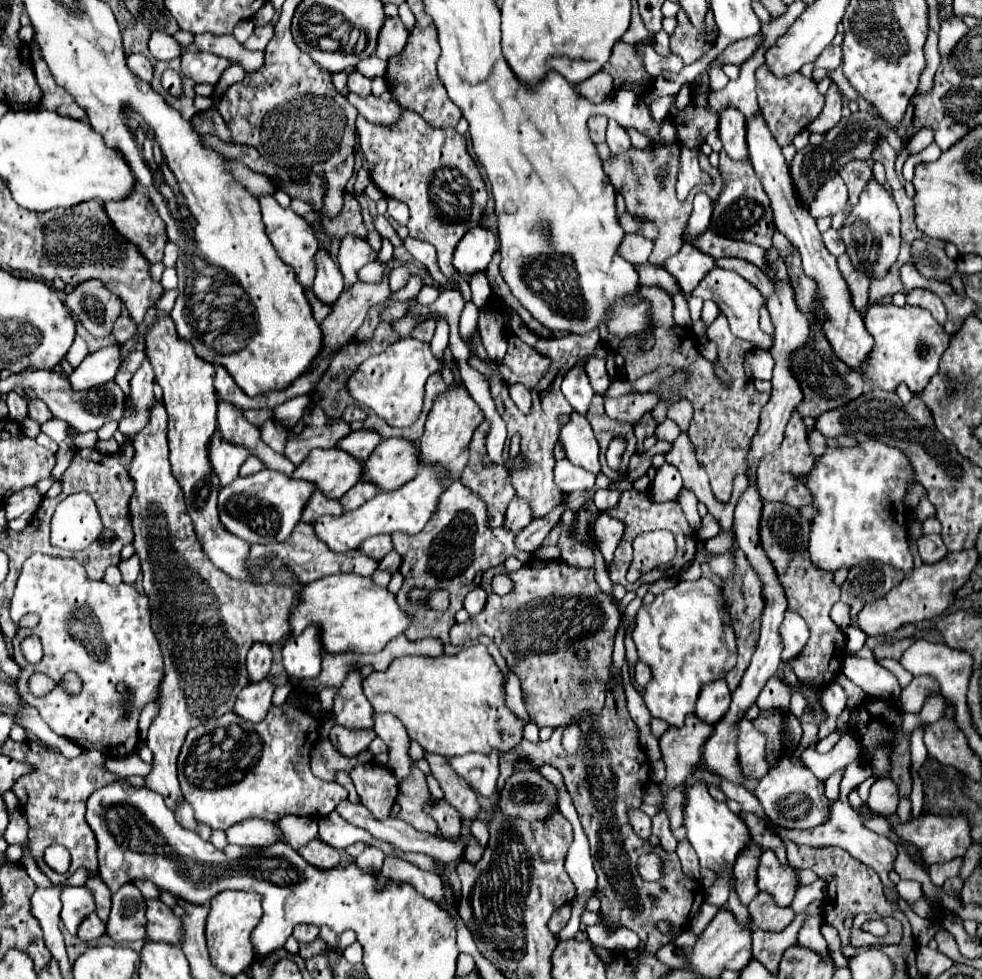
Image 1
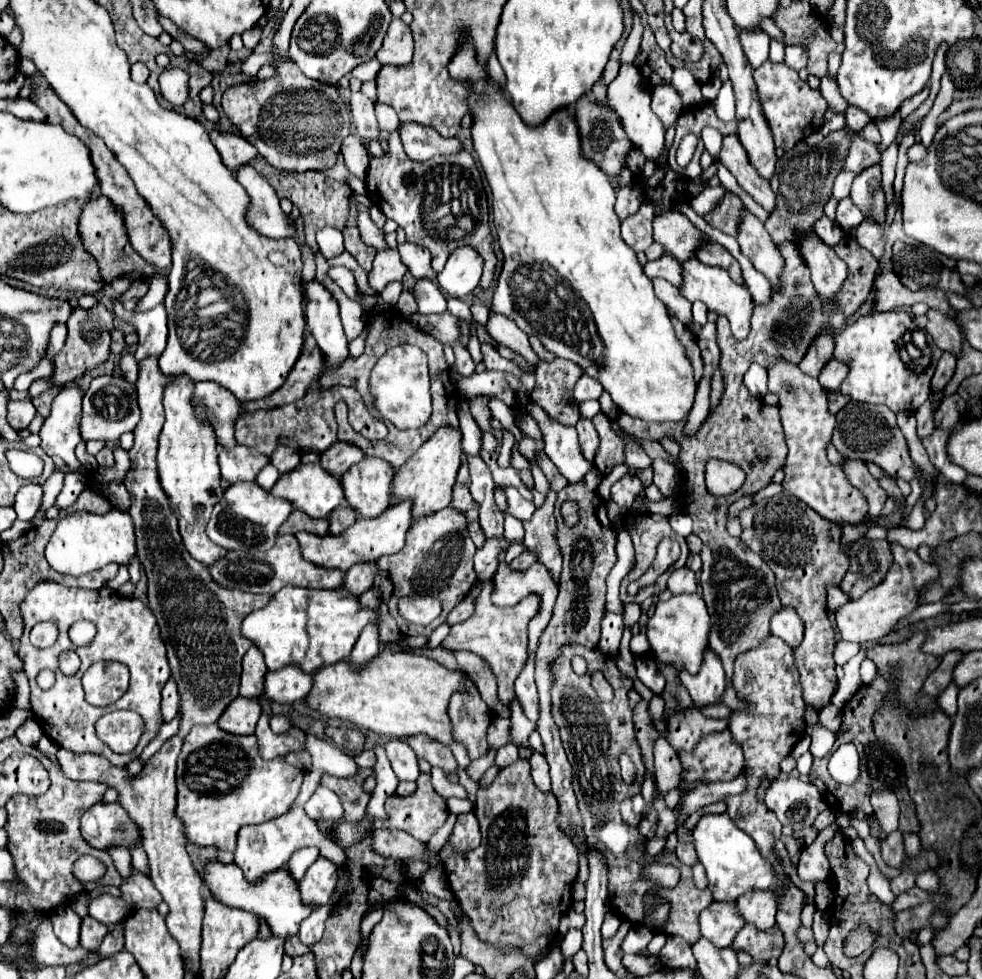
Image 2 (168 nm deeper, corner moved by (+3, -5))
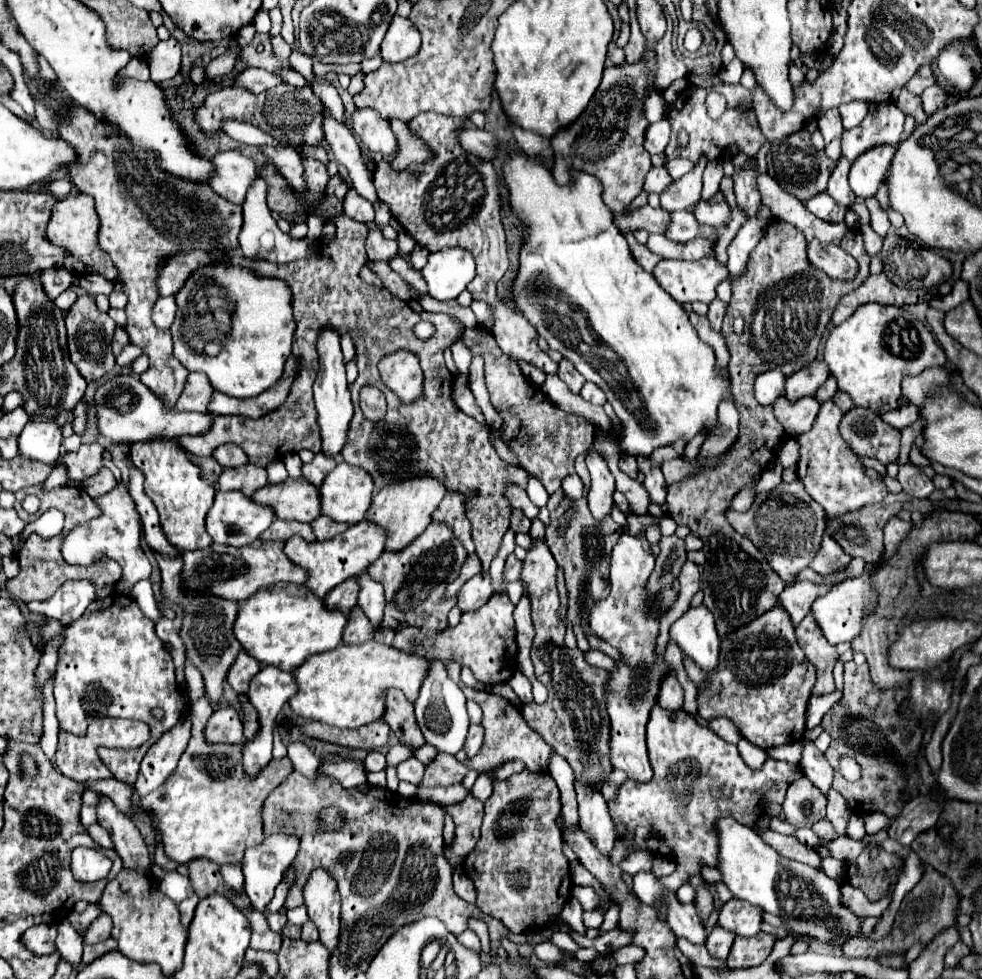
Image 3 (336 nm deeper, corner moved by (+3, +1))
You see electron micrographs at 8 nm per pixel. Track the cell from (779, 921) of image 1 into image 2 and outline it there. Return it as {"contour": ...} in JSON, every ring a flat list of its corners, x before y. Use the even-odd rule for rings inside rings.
{"contour":[[744,924,744,928,736,934,732,948,750,952,754,962,778,960,784,950,784,934,778,926,768,928,766,932,758,932,754,924]]}

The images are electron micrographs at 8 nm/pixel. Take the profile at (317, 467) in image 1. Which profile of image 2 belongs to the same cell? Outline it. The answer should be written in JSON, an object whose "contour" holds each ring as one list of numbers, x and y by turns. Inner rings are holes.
{"contour":[[318,462,300,464,292,472,280,476,270,492,290,500,294,508,310,514,312,518,324,518,344,502,340,478,326,474]]}

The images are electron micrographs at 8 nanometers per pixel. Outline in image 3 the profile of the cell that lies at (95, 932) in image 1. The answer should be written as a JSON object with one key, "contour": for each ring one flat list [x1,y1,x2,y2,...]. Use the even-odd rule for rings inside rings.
{"contour":[[100,914,92,926,88,928,88,934,84,938,86,944,96,944,96,942,102,942,106,938,110,938,110,930,112,930,112,922,110,922,110,916,108,914]]}

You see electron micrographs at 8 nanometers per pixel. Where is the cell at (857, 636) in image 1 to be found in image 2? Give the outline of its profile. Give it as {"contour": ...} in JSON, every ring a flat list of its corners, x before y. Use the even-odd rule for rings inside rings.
{"contour":[[860,650,860,654,854,656,846,666,843,666,844,676,837,683,836,691,832,695,832,704,844,706,858,692,858,688,862,687,859,670,864,658,866,658,866,652]]}

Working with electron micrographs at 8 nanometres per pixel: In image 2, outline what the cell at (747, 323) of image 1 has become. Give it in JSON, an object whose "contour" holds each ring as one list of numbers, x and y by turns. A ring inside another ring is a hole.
{"contour":[[686,260,682,262,682,276,684,276,684,284,680,288,680,292,684,294,686,300,690,302,704,302,706,308,710,312,716,312,718,316,726,316,732,328,732,334,736,340,744,340,750,332,750,316,754,310,754,300,748,288,734,284,734,280,730,280,730,274,724,268,712,268,702,264,700,260]]}

